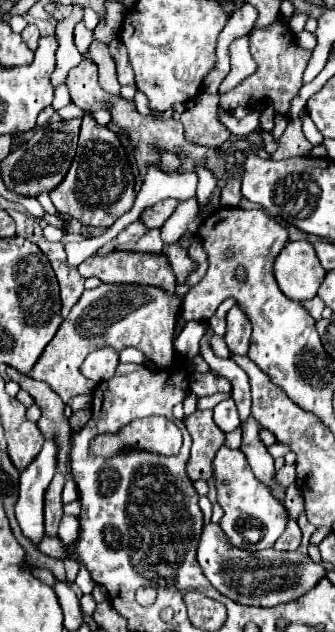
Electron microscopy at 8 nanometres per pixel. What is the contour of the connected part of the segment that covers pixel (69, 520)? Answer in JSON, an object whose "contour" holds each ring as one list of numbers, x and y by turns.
{"contour":[[64,516,58,528,58,538,70,546,72,542,76,542,76,534,80,534,80,520,76,516]]}

